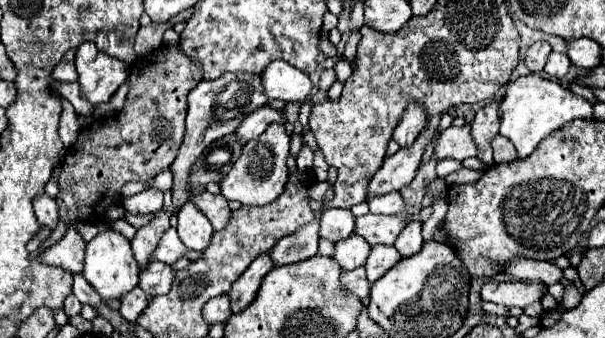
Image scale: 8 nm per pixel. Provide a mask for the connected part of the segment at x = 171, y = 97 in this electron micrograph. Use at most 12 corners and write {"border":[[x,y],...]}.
{"border":[[179,46],[131,68],[119,118],[83,128],[61,166],[65,236],[41,262],[83,270],[71,222],[169,168],[201,64]]}

